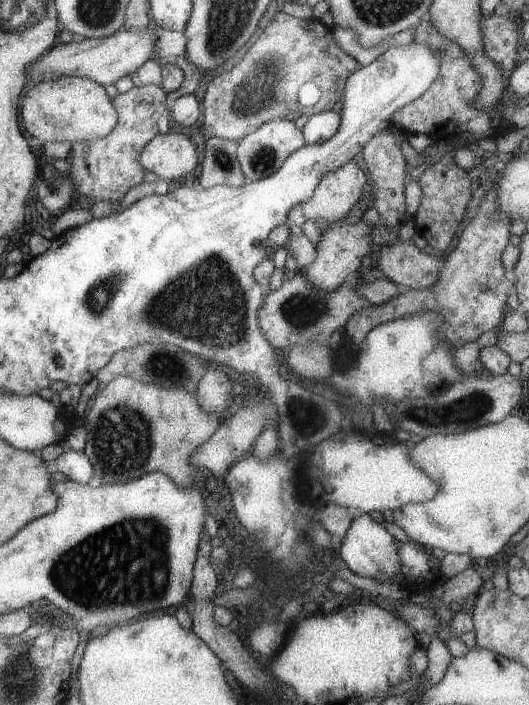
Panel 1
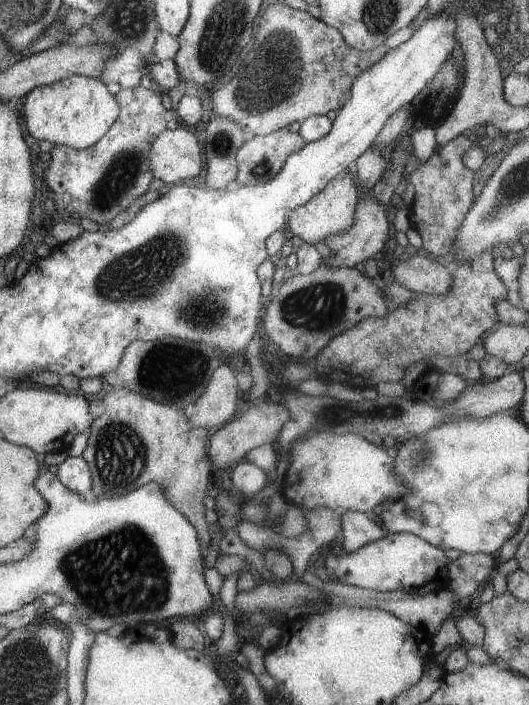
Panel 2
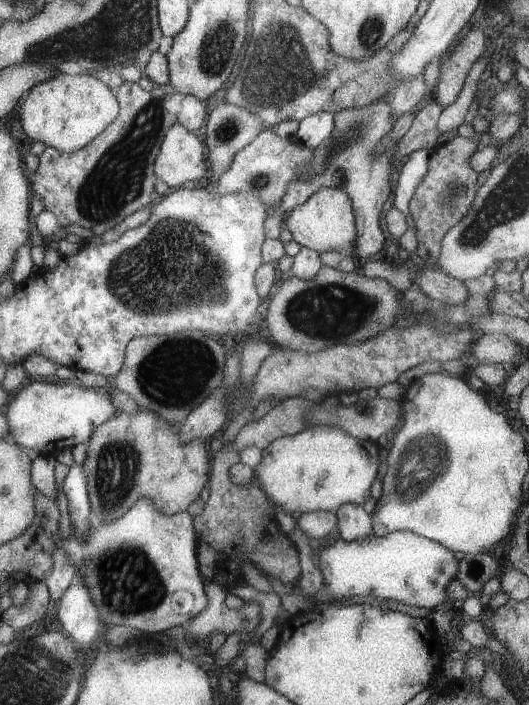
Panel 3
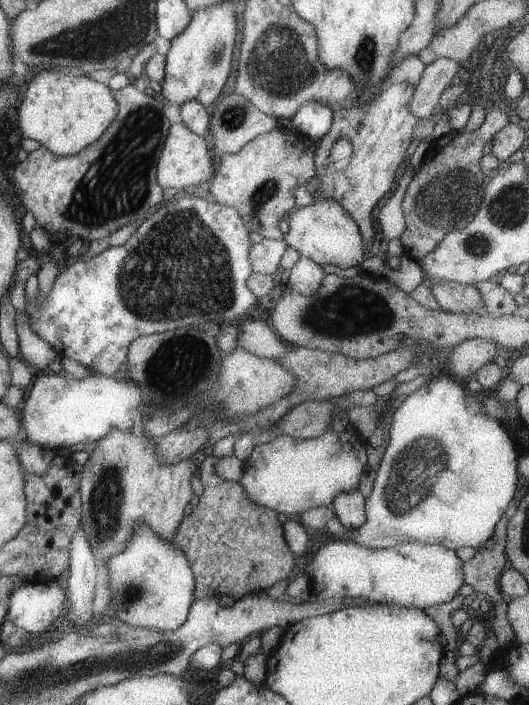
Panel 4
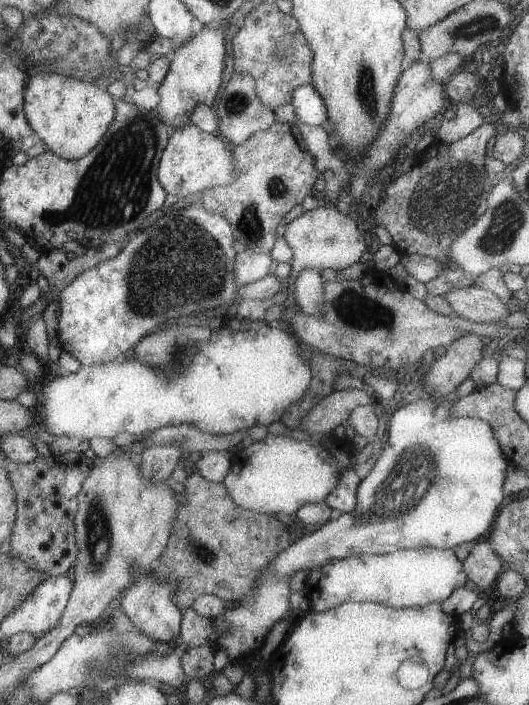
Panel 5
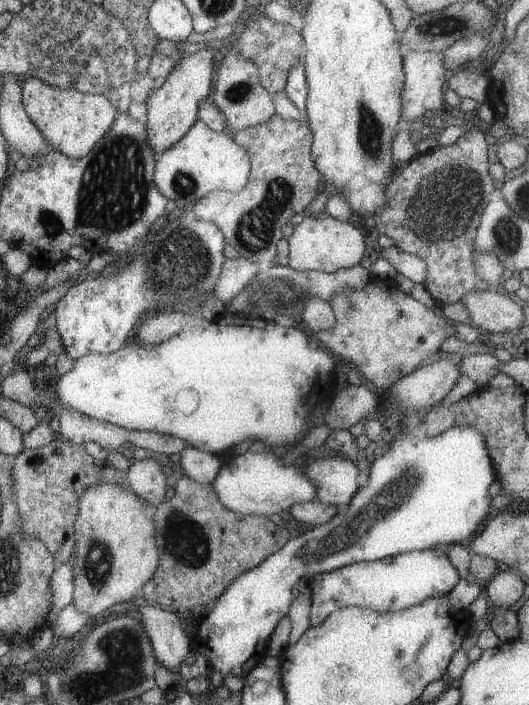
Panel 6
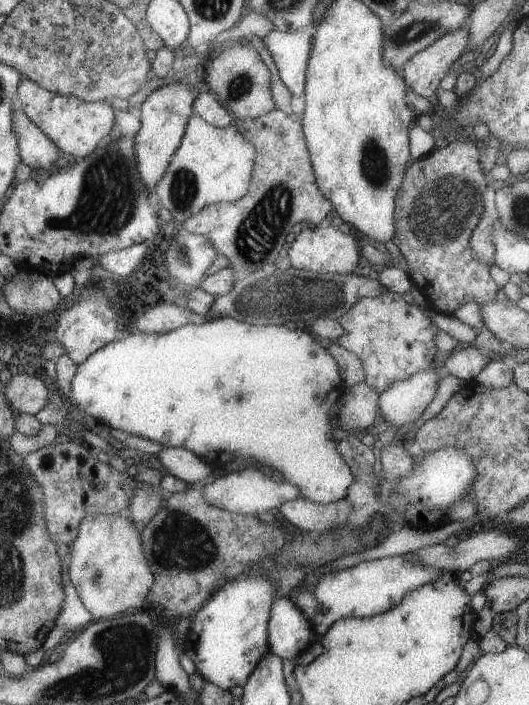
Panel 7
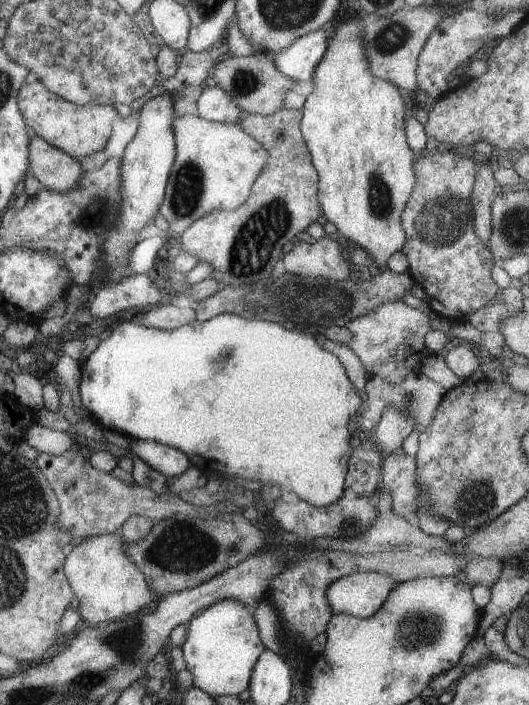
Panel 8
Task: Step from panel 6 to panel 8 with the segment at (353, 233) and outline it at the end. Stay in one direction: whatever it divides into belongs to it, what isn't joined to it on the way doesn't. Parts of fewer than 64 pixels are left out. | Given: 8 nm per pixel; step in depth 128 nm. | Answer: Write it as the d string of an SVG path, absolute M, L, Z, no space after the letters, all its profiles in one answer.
M325 236L318 238L314 244L294 240L292 247L280 258L285 273L331 281L348 279L349 260L335 240Z

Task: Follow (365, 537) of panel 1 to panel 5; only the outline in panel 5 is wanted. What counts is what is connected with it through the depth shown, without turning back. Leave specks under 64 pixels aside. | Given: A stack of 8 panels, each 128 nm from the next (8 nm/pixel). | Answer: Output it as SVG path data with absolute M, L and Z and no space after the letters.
M347 467L340 472L333 490L330 490L324 498L324 504L329 506L335 514L352 511L352 506L355 506L355 493L357 493L358 484L359 480L355 472L351 467Z

